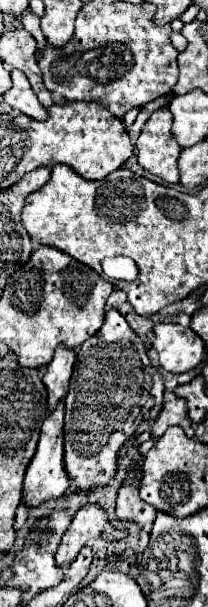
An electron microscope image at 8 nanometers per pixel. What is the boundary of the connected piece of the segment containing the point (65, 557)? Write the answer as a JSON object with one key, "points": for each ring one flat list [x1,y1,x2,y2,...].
{"points":[[85,505,75,513,69,529,59,543,57,565,69,567,79,551,97,539,119,541,123,539,123,531,117,529,117,523,113,525,111,521,107,521,107,515,99,505]]}

